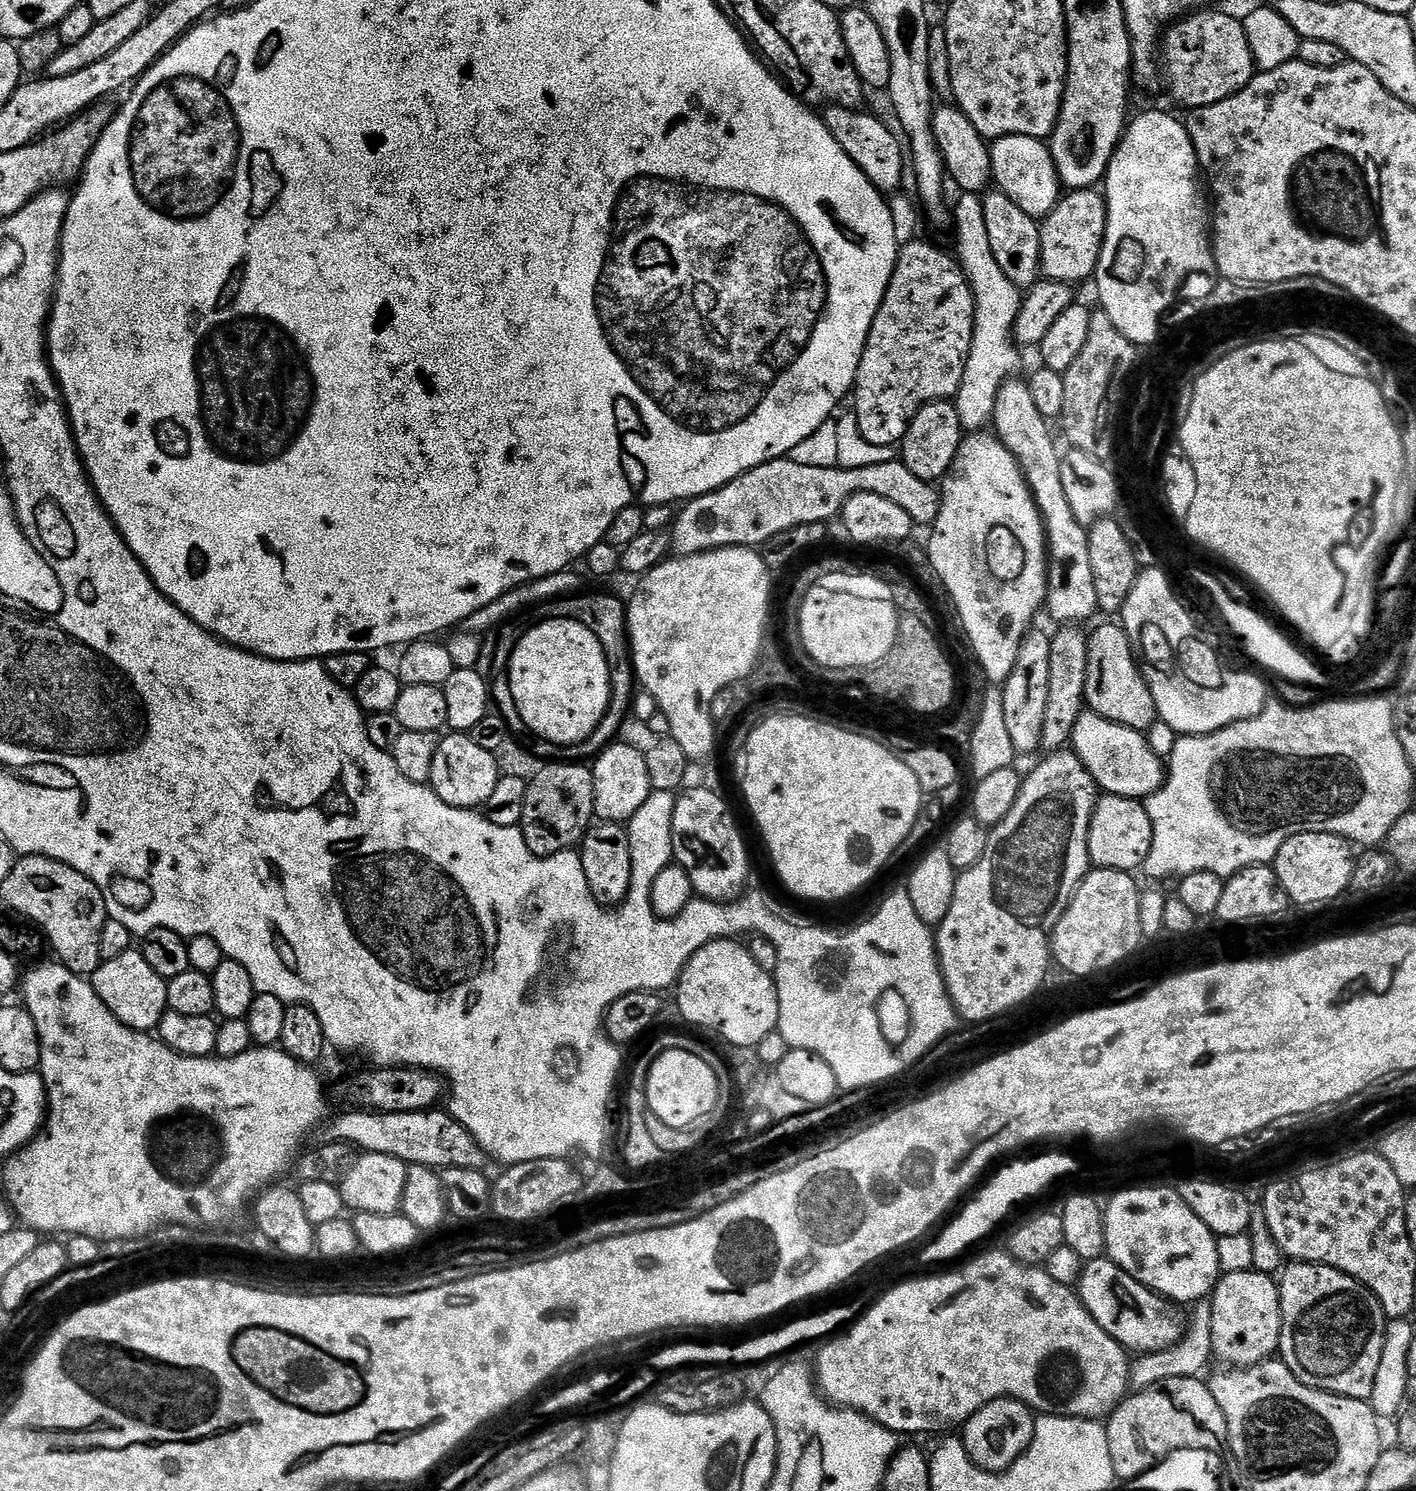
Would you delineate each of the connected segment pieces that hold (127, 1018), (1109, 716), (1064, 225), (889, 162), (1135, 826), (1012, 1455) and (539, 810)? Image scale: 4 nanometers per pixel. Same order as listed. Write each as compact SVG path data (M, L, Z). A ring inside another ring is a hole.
M129 950L104 960L99 970L92 973L90 983L101 1004L108 1007L127 1028L138 1032L151 1033L159 1029L160 1020L169 1011L168 981L156 973L150 962L146 962L143 951Z
M1104 624L1096 633L1091 633L1090 648L1088 677L1084 687L1085 705L1110 723L1147 733L1147 728L1158 724L1156 699L1152 693L1153 685L1144 681L1136 665L1136 656L1132 653L1132 644L1127 634L1116 624Z
M1096 188L1072 190L1061 199L1056 209L1043 221L1043 275L1049 281L1073 286L1091 281L1100 267L1100 255L1108 234L1108 197Z
M835 106L827 110L829 112L823 113L822 119L830 134L834 134L838 146L850 154L850 158L867 174L873 186L885 194L899 193L900 183L904 180L904 164L906 168L906 148L901 137L896 137L876 116L859 116L859 111Z
M1101 795L1097 799L1087 830L1088 858L1095 867L1130 873L1143 869L1152 849L1152 823L1147 807L1141 801Z
M1001 1398L991 1400L980 1408L962 1425L962 1439L968 1456L985 1472L1002 1472L1016 1461L1030 1446L1036 1416L1028 1405Z
M553 762L546 763L545 769L539 772L537 778L538 782L528 781L522 831L530 851L541 858L547 858L557 852L575 849L581 843L580 832L584 832L589 813L592 812L594 778L587 763L584 765ZM554 784L560 784L560 788L556 788Z

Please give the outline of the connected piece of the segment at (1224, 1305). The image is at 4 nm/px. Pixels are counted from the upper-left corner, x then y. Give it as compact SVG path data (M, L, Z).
M1257 1270L1229 1272L1221 1275L1210 1296L1212 1314L1213 1357L1232 1368L1249 1368L1271 1357L1280 1346L1280 1289L1277 1281Z

